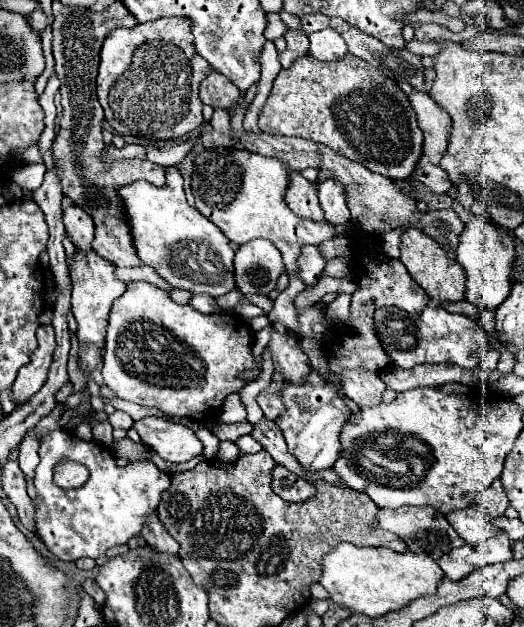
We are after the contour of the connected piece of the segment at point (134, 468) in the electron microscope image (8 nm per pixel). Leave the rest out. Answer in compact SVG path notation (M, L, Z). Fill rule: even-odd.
M52 430L46 432L40 438L40 464L36 466L36 474L34 474L34 486L36 486L36 532L40 536L40 540L46 544L46 548L60 560L66 562L76 562L80 558L98 558L102 556L108 548L118 546L118 544L126 544L132 536L140 534L142 522L146 520L148 514L156 512L158 502L162 492L170 486L170 476L162 470L156 468L156 464L152 460L142 460L142 462L130 462L126 468L120 468L116 464L114 454L108 448L102 448L96 442L86 442L80 440L76 434L68 432L68 430ZM58 462L78 462L84 464L90 472L88 482L80 488L80 490L60 490L60 486L54 484L52 476L54 476L54 468Z

